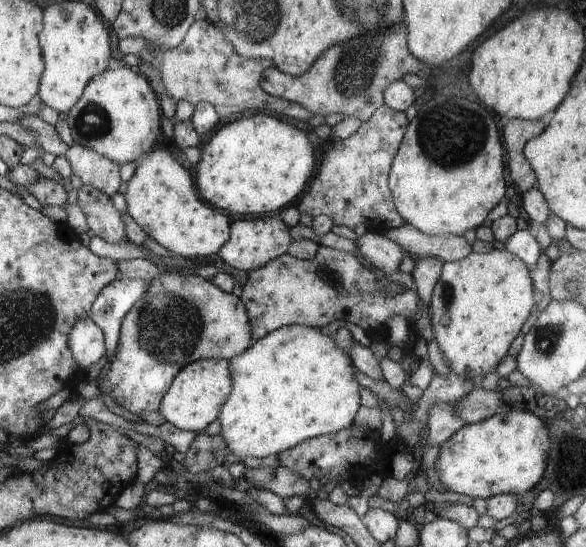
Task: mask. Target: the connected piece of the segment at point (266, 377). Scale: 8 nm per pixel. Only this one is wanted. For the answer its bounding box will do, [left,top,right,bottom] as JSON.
[219,324,361,461]

